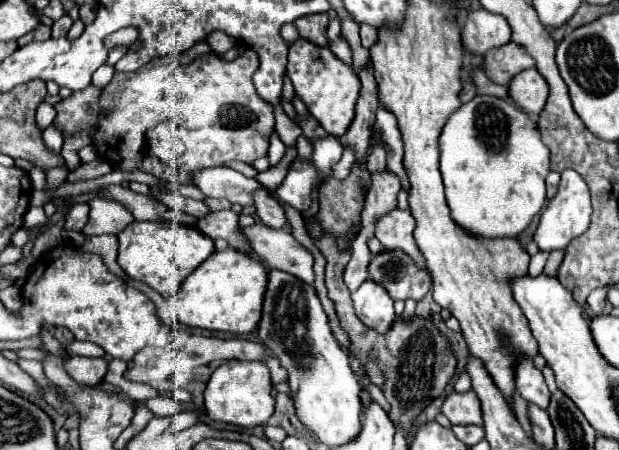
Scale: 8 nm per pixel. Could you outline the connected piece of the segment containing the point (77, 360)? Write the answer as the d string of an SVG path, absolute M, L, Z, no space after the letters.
M72 356L64 362L66 372L82 384L100 384L108 372L108 362L104 358Z

